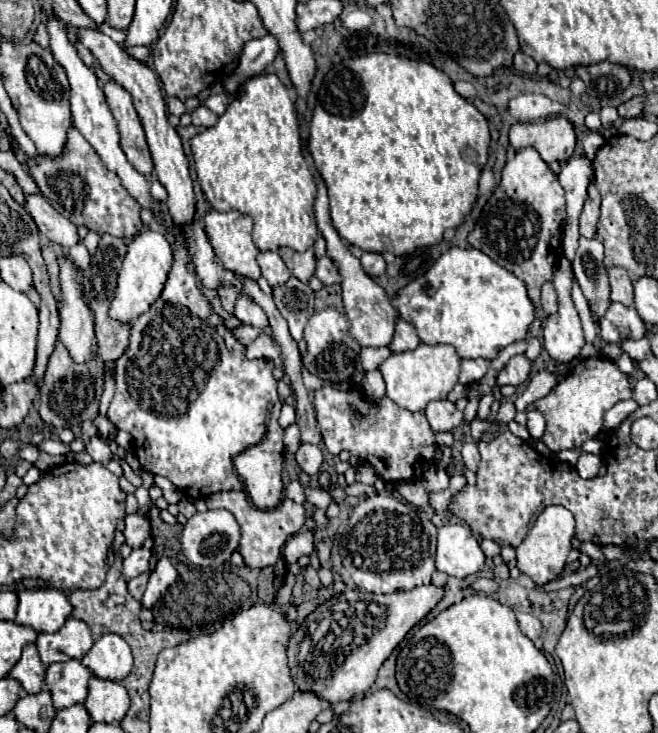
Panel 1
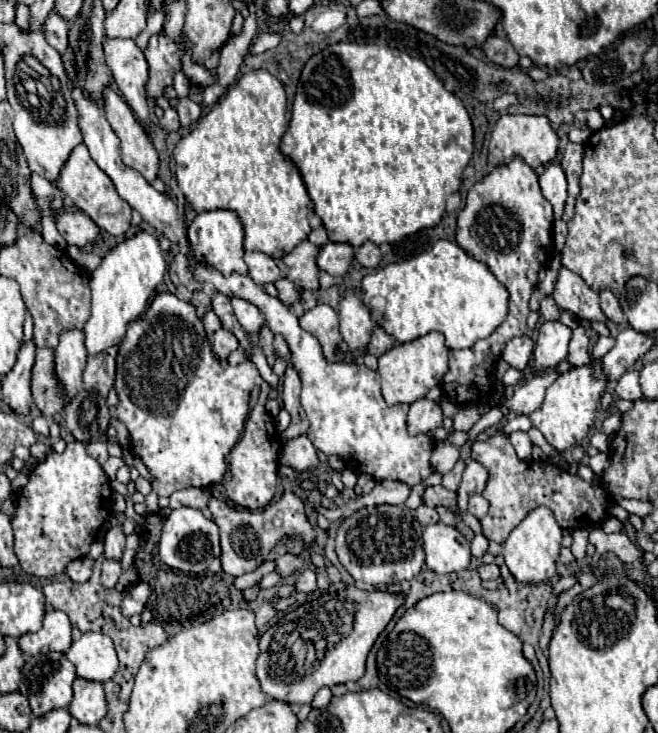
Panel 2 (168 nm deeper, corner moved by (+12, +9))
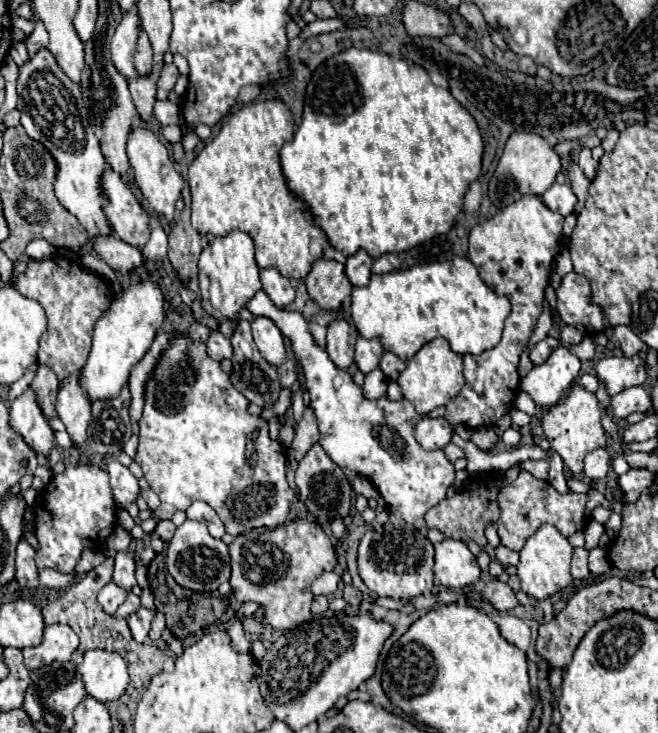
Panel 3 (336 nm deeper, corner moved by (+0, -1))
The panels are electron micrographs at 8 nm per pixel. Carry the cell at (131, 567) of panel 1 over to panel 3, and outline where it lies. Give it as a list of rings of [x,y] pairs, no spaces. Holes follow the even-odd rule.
[[[112,581],[106,587],[102,587],[102,591],[98,593],[98,603],[100,603],[102,611],[108,615],[114,615],[116,609],[124,603],[124,599],[126,599],[126,591]]]

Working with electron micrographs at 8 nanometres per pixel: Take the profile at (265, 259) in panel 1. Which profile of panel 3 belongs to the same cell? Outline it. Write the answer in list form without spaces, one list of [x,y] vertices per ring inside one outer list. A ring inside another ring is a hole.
[[[270,267],[270,269],[260,269],[260,281],[262,281],[262,289],[268,293],[270,301],[276,307],[286,307],[292,303],[294,299],[294,287],[290,285],[290,281],[286,277],[280,275],[278,269]]]

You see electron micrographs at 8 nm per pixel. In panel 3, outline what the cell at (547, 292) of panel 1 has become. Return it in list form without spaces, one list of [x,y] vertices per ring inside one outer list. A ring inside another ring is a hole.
[[[562,327],[562,331],[560,331],[560,339],[564,341],[564,343],[568,343],[568,345],[580,345],[582,343],[582,339],[584,339],[584,335],[580,333],[580,331],[576,331],[574,327]]]

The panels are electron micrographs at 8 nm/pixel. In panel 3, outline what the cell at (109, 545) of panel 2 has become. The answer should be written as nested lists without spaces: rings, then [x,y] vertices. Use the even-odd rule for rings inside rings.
[[[118,553],[116,555],[116,565],[114,565],[112,581],[118,587],[124,587],[126,591],[132,591],[132,587],[136,585],[134,571],[136,571],[136,565],[134,565],[134,559],[130,557],[130,553]]]

